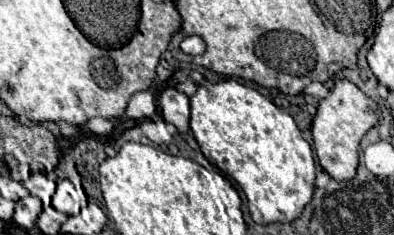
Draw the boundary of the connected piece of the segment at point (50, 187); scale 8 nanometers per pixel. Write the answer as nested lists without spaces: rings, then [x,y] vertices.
[[[33,172],[27,180],[24,181],[24,186],[32,196],[40,198],[43,207],[46,202],[50,202],[56,190],[56,182],[49,179],[41,172]]]

